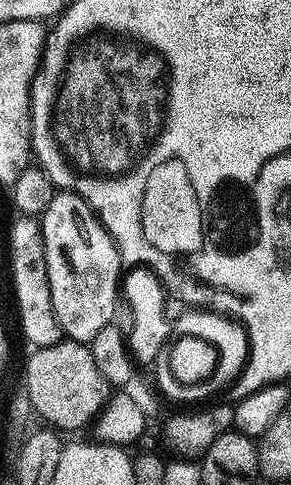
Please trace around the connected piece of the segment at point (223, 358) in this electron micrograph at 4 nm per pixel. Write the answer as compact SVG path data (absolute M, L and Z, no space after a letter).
M194 309L189 312L191 315L182 315L178 320L174 319L172 330L175 333L182 333L182 339L188 337L196 337L196 339L204 341L213 348L214 365L210 367L210 371L206 373L205 378L194 379L196 383L174 383L174 379L170 377L170 373L166 371L166 365L158 359L152 364L152 371L158 378L158 383L162 386L162 391L166 395L171 395L174 399L179 399L182 403L190 403L186 405L194 405L197 399L206 399L213 391L218 391L227 386L231 381L238 378L242 372L243 365L246 364L246 356L248 354L248 340L245 330L237 322L231 321L229 318L223 317L213 311L205 309Z

